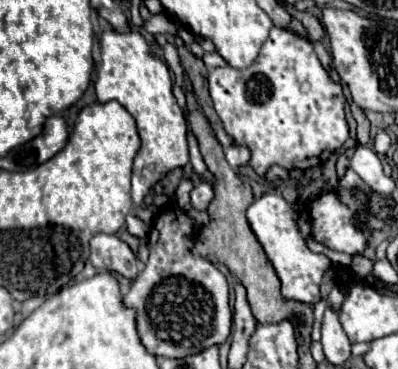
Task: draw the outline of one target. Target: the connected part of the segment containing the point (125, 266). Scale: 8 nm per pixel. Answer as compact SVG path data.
M98 233L90 241L90 263L98 271L116 271L126 279L136 277L136 257L116 235Z

